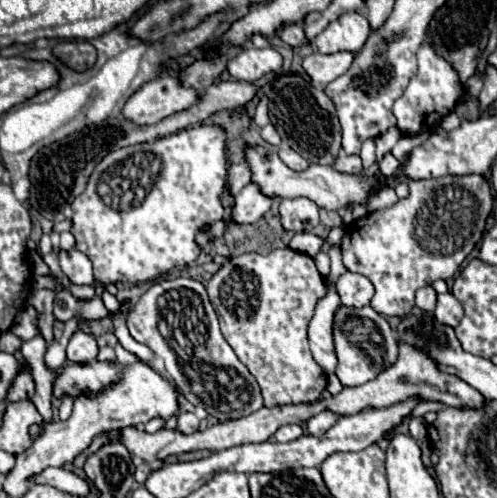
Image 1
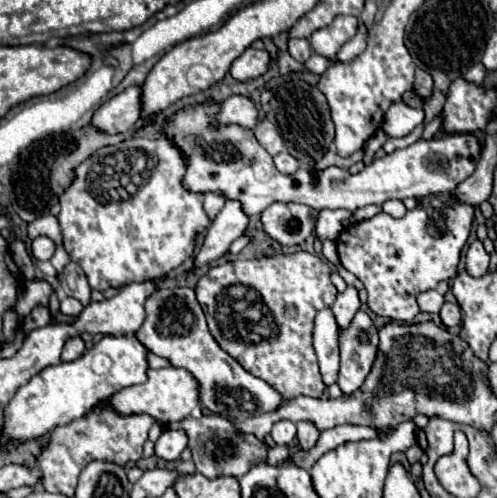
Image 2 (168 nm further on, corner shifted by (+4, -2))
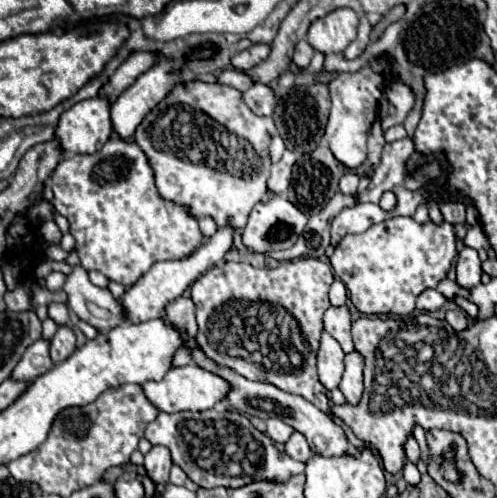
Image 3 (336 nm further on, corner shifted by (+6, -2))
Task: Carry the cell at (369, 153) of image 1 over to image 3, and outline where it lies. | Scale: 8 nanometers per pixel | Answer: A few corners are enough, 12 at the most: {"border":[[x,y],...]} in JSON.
{"border":[[344,175],[340,179],[340,191],[352,195],[358,187],[356,175]]}

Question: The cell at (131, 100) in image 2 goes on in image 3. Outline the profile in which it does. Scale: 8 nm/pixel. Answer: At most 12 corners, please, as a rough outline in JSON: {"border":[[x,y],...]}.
{"border":[[80,101],[56,125],[62,153],[92,155],[110,139],[110,103]]}

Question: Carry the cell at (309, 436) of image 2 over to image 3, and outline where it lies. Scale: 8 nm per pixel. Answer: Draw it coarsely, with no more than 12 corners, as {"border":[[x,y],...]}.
{"border":[[292,433],[284,451],[302,463],[312,455],[304,435]]}

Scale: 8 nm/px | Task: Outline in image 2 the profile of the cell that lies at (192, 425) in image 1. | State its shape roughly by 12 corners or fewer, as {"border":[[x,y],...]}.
{"border":[[164,429],[156,455],[166,461],[180,457],[188,435],[184,429]]}

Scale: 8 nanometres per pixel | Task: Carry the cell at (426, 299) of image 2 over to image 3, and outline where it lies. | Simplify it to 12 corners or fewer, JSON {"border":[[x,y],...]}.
{"border":[[436,289],[418,295],[416,309],[438,311],[446,297]]}

